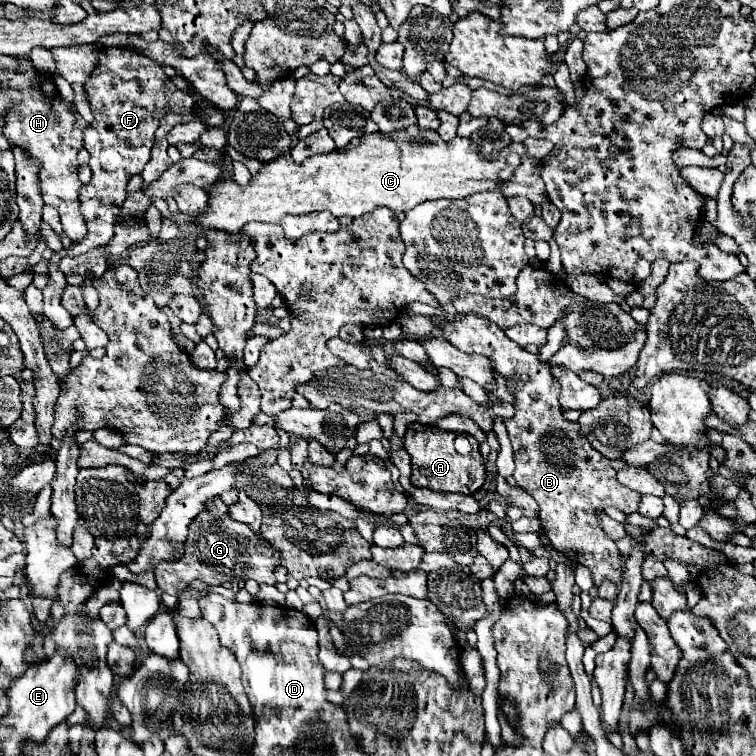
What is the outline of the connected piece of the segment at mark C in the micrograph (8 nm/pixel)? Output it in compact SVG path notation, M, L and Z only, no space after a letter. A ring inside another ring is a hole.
M418 125L394 131L394 133L366 133L354 141L350 141L344 149L334 149L334 153L326 155L314 155L306 159L302 165L294 163L290 155L282 155L270 163L264 163L260 173L250 179L248 187L236 185L232 179L216 181L212 187L208 187L208 209L200 219L190 219L184 213L178 213L174 221L184 233L200 233L204 229L226 229L228 233L238 233L248 221L262 221L262 223L280 223L284 215L304 215L314 211L330 211L334 217L360 217L368 211L372 211L376 205L386 205L396 211L410 211L422 201L434 201L434 199L462 199L466 195L478 193L478 191L494 191L502 189L504 197L526 197L532 205L542 205L548 201L544 181L540 177L542 173L542 159L530 157L524 143L510 143L506 149L498 151L494 159L482 159L478 147L468 137L454 137L452 141L442 141L442 137L436 131L420 129ZM516 153L520 157L520 165L514 169L512 177L506 181L498 179L500 169L506 167L506 159Z

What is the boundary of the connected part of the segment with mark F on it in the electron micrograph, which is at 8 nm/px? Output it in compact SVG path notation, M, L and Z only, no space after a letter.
M108 47L98 55L98 65L86 81L86 91L90 93L90 107L94 123L84 131L84 147L90 151L92 181L80 189L80 213L86 219L88 235L82 243L74 243L70 251L62 249L50 259L50 281L44 287L44 315L54 323L58 331L72 325L72 315L62 307L60 295L66 289L66 277L58 271L58 261L64 255L82 255L98 245L106 245L114 237L114 221L126 199L126 185L132 175L142 173L144 165L150 161L150 149L154 145L154 131L160 119L168 111L178 111L188 115L192 111L192 97L178 91L162 65L134 53L124 47Z

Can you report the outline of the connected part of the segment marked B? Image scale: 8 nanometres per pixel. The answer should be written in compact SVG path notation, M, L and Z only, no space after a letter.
M474 313L462 315L460 319L442 325L442 331L454 347L464 353L480 353L488 357L496 373L512 379L516 413L512 419L506 419L504 425L514 447L514 479L540 505L538 519L550 545L564 553L572 563L588 567L596 587L602 579L620 583L620 551L616 543L602 531L598 523L598 511L612 505L624 513L634 513L638 511L638 501L642 495L624 487L616 479L616 469L612 467L610 459L594 451L590 441L582 437L576 421L564 419L564 409L558 401L558 379L552 375L550 365L538 361L538 355L528 353L510 341L498 325Z

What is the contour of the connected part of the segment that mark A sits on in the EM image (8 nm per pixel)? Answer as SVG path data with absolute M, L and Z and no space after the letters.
M410 423L404 435L404 449L412 457L412 485L426 487L432 491L450 491L450 493L464 493L472 495L476 493L484 483L484 463L482 455L478 451L478 441L468 435L468 441L472 445L472 451L468 455L460 455L454 449L454 437L456 433L442 431L438 427L428 427L422 423Z

